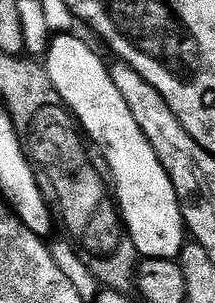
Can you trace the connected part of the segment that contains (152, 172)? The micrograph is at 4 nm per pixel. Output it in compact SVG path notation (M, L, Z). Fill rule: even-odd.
M58 32L51 38L54 39L46 50L45 72L66 103L66 109L74 115L83 135L91 143L94 141L102 146L105 169L126 233L139 255L177 259L184 245L184 227L172 180L168 172L164 172L156 152L152 152L152 144L148 144L144 132L140 132L140 124L132 120L124 96L116 92L107 63L102 63L101 56L88 43L81 42L74 32Z

